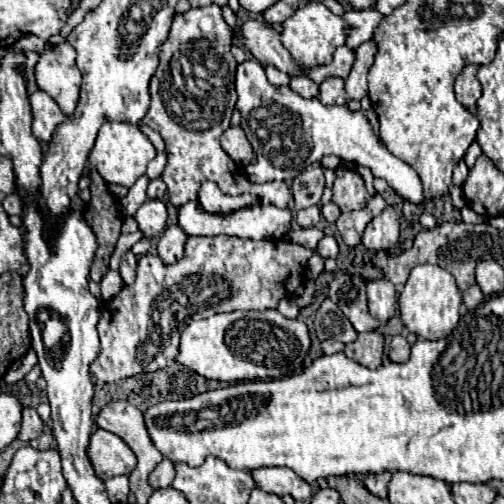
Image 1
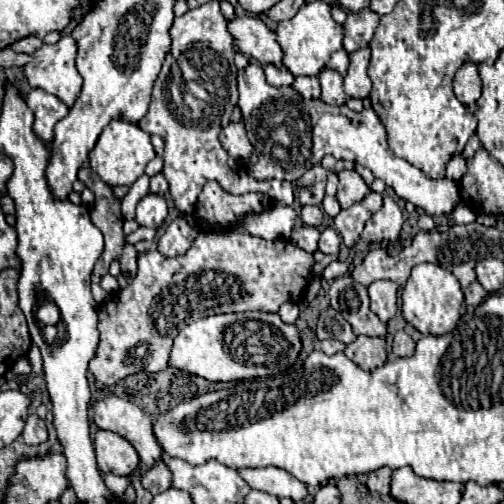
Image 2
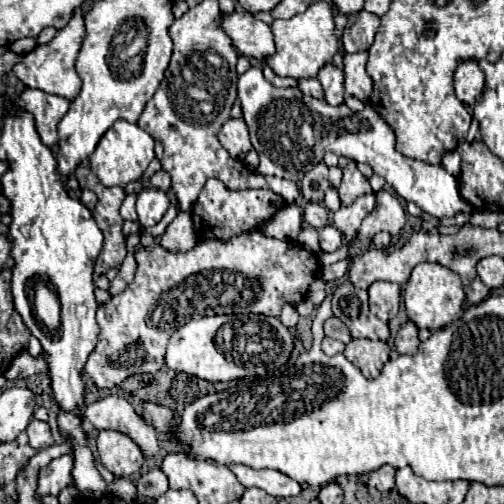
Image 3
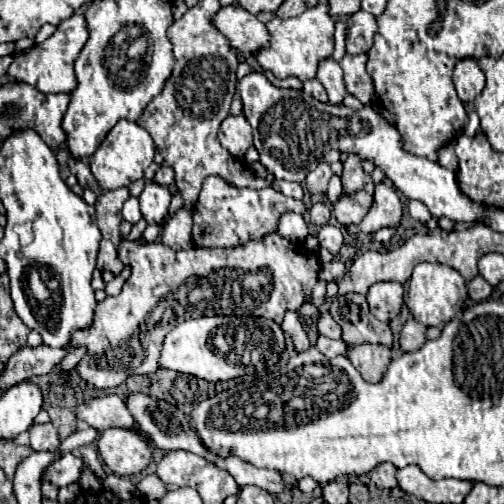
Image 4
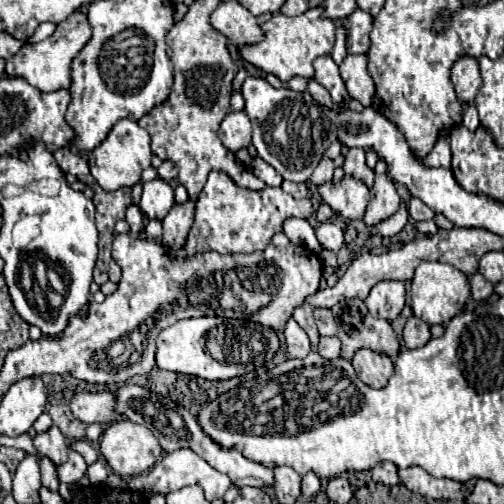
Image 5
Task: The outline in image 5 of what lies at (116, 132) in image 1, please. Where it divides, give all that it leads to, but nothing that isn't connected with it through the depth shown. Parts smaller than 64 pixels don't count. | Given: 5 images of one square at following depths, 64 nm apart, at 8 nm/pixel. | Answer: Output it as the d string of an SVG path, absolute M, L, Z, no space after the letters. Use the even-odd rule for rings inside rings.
M122 118L114 124L108 138L98 148L94 148L88 162L90 162L92 176L96 178L96 182L104 190L118 190L118 188L124 188L124 186L134 186L136 182L140 182L142 170L146 170L152 164L150 136L144 128L138 126L138 122Z

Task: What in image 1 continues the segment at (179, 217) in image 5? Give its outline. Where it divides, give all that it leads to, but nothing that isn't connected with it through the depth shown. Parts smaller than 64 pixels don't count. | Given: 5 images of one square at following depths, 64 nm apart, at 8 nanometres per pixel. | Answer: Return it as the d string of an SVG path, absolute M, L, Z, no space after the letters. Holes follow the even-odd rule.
M168 226L158 240L158 256L164 264L174 264L184 256L184 244L186 244L186 232L180 226Z

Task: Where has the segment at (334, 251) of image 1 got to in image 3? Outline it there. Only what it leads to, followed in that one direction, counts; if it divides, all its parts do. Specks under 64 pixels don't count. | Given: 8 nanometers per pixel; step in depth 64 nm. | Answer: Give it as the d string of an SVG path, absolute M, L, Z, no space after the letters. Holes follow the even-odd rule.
M324 226L320 230L320 248L322 252L334 252L342 246L342 234L334 226Z

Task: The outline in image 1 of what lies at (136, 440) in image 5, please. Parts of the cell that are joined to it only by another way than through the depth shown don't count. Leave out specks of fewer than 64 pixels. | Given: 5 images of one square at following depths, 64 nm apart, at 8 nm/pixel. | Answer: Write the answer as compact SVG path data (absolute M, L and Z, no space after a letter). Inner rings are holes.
M102 428L90 436L88 458L100 480L108 480L118 474L130 474L136 468L136 456L128 444Z

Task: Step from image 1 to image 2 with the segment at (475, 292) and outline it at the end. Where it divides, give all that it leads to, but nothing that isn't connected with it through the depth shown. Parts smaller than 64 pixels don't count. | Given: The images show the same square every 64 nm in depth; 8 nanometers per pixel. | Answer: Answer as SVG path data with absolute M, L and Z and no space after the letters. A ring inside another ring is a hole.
M472 282L472 284L464 290L464 302L466 302L468 306L478 306L486 296L488 296L488 292L486 292L478 282Z

